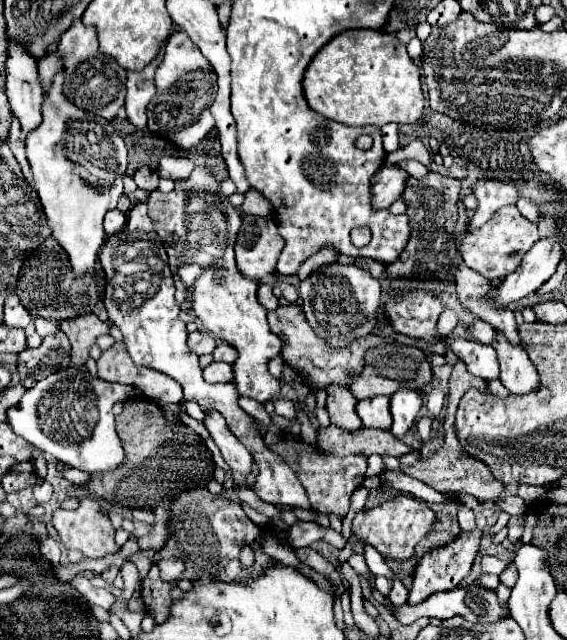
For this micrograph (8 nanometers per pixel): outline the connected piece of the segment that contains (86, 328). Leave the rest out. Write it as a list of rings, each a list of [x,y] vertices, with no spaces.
[[[82,315],[76,319],[68,319],[60,323],[60,329],[66,333],[66,337],[72,343],[72,363],[74,365],[84,365],[90,355],[90,347],[96,343],[100,335],[110,333],[110,323],[100,321],[96,315]]]

